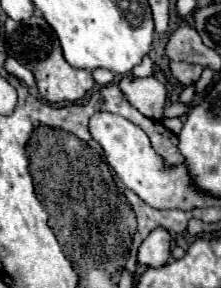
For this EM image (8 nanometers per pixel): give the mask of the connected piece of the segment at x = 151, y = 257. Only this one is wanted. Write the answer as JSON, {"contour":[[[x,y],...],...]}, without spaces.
{"contour":[[[162,227],[154,229],[138,249],[138,263],[146,267],[162,267],[170,257],[170,233]]]}

